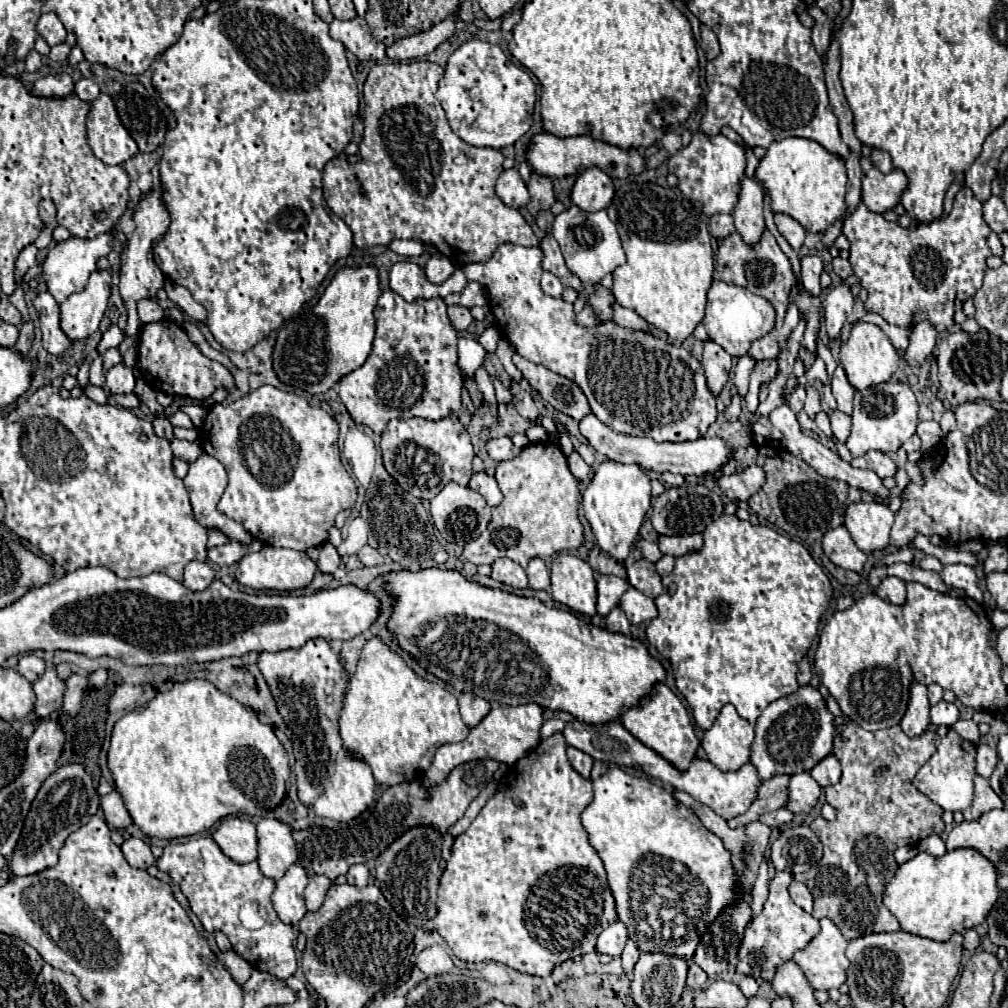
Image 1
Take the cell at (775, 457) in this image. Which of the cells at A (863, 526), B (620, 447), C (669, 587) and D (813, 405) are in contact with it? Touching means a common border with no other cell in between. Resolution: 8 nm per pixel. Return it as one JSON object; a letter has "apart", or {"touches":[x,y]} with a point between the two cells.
{"A":{"touches":[844,514]},"B":{"touches":[727,461]},"C":{"touches":[795,540]},"D":"apart"}

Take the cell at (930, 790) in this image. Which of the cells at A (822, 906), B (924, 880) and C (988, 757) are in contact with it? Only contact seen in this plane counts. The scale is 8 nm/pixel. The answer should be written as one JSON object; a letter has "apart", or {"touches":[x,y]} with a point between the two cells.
{"A":{"touches":[916,774]},"B":"apart","C":{"touches":[975,759]}}

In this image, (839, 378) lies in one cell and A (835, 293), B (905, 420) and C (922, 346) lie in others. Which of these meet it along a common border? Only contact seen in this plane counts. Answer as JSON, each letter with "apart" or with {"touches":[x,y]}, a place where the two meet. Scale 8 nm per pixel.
{"A":"apart","B":{"touches":[853,402]},"C":"apart"}

